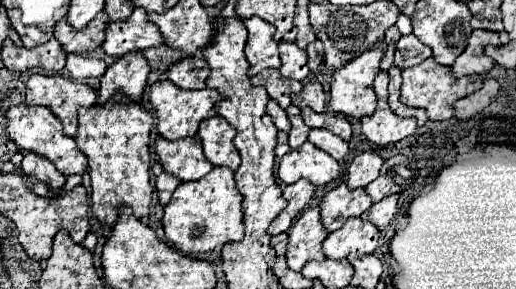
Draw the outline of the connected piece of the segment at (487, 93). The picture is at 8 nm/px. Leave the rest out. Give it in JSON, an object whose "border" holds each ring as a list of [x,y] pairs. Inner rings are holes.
{"border":[[[485,77],[485,83],[473,95],[467,95],[455,101],[455,113],[459,119],[471,119],[473,115],[481,113],[499,93],[499,83],[493,77]]]}

